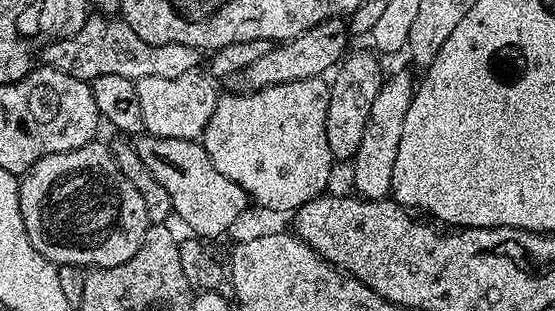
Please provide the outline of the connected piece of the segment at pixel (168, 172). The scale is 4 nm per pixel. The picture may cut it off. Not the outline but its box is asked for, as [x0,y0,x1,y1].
[134,133,250,241]

